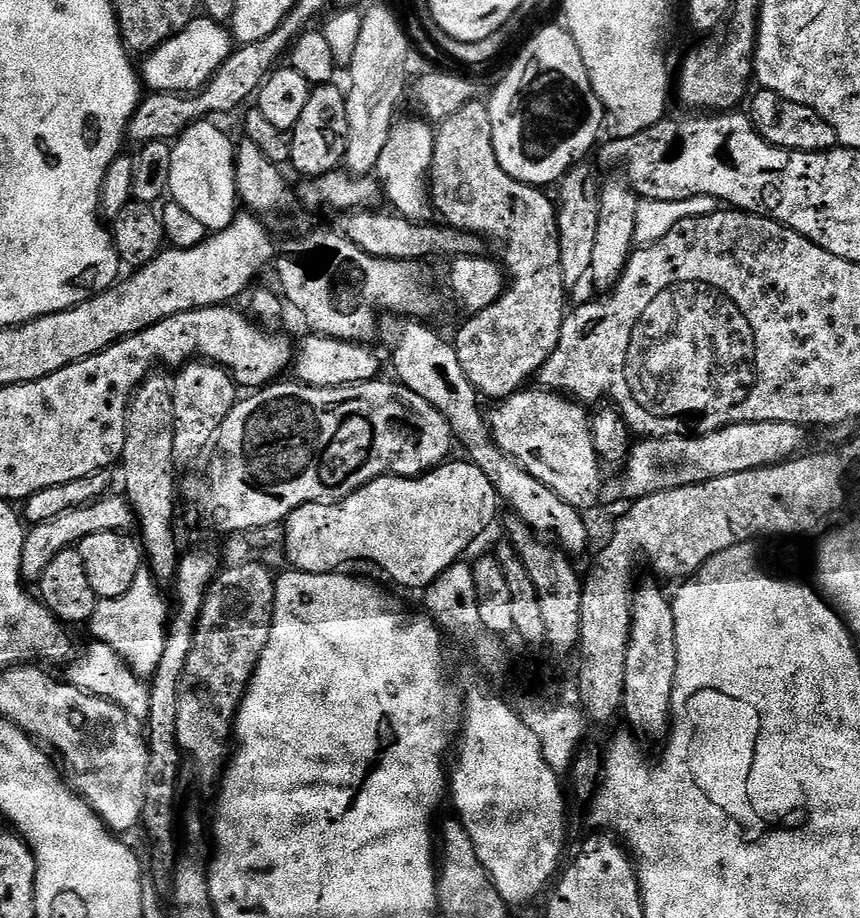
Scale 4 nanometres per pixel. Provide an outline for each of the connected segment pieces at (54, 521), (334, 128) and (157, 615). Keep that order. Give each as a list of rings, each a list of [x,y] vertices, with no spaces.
[[[109,494],[101,496],[94,504],[87,504],[81,508],[62,514],[58,518],[50,518],[50,522],[42,522],[41,524],[31,525],[27,529],[24,537],[24,545],[22,546],[22,566],[20,567],[21,577],[28,582],[38,582],[44,574],[46,574],[46,566],[50,566],[50,562],[54,562],[54,558],[58,558],[58,554],[62,554],[64,548],[79,546],[86,538],[90,538],[90,534],[102,534],[103,532],[123,532],[129,531],[128,527],[133,527],[134,513],[131,504],[123,495]]]
[[[335,83],[315,85],[305,108],[302,109],[302,118],[298,118],[291,130],[290,168],[301,172],[304,178],[335,172],[345,163],[347,134],[350,130],[347,122],[347,95],[343,87],[336,87]]]
[[[147,575],[134,578],[134,586],[124,596],[113,600],[100,600],[90,621],[91,639],[110,646],[121,659],[143,678],[151,678],[162,662],[162,650],[166,650],[170,608],[164,605],[161,589]]]

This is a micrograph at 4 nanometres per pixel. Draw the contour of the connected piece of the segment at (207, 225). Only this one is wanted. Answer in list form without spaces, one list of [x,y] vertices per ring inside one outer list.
[[[212,120],[191,124],[171,147],[168,194],[209,233],[228,229],[238,215],[239,196],[236,188],[235,143]]]

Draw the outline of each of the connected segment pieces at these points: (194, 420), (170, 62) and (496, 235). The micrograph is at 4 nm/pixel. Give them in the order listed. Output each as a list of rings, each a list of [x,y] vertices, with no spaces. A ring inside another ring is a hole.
[[[207,362],[186,364],[175,376],[172,384],[172,401],[176,415],[174,454],[180,462],[196,460],[203,454],[204,447],[206,452],[209,445],[215,441],[222,422],[226,422],[226,414],[230,414],[230,410],[235,406],[238,385],[225,368]]]
[[[197,18],[190,21],[181,32],[174,38],[170,38],[143,57],[144,65],[141,63],[138,68],[142,77],[142,84],[145,89],[152,92],[179,92],[181,94],[191,94],[199,92],[208,84],[211,76],[220,69],[226,62],[226,58],[234,51],[234,40],[229,29],[223,24],[217,24],[214,20],[207,18]]]
[[[473,102],[465,106],[462,110],[458,110],[449,120],[443,121],[435,129],[434,135],[436,141],[432,147],[432,171],[430,173],[430,195],[435,211],[440,212],[439,219],[443,221],[449,228],[457,228],[463,232],[472,232],[474,235],[483,238],[485,241],[505,240],[504,244],[504,260],[502,259],[502,267],[506,273],[507,284],[504,293],[498,298],[498,302],[494,302],[490,306],[486,306],[486,310],[469,315],[468,321],[460,328],[460,333],[454,339],[454,347],[458,354],[458,362],[462,362],[462,370],[466,370],[466,378],[470,378],[470,382],[476,388],[477,393],[481,397],[489,396],[492,402],[505,400],[506,397],[512,396],[525,387],[524,384],[528,379],[535,377],[539,373],[540,367],[548,361],[550,354],[554,354],[554,350],[558,346],[558,338],[562,334],[562,326],[566,315],[566,307],[564,308],[564,294],[566,287],[563,282],[561,255],[559,254],[559,226],[557,224],[557,205],[547,196],[547,191],[541,190],[534,184],[523,184],[514,178],[510,178],[510,174],[506,174],[506,170],[502,170],[502,166],[498,166],[498,158],[494,154],[494,142],[492,141],[492,131],[490,130],[490,114],[487,107],[483,103]]]

